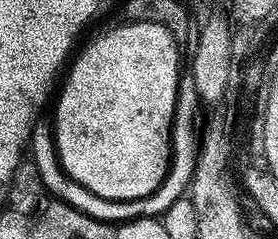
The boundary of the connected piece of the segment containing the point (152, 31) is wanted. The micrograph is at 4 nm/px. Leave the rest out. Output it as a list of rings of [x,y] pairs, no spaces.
[[[123,24],[100,35],[80,56],[56,103],[56,151],[64,172],[78,185],[103,199],[144,199],[160,188],[172,157],[172,124],[178,115],[181,48],[162,25]]]

